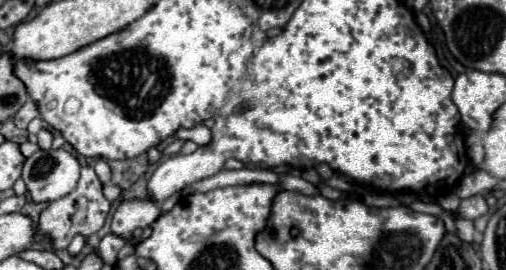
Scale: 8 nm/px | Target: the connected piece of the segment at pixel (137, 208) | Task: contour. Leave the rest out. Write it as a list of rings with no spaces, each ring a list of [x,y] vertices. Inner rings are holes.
[[[121,200],[113,214],[111,234],[129,240],[137,228],[147,228],[159,218],[159,206],[153,200]]]

